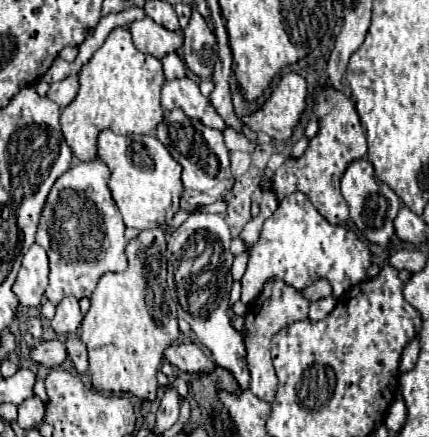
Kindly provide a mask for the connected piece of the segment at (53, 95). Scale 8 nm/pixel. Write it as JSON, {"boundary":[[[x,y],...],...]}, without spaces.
{"boundary":[[[69,76],[69,78],[61,80],[61,82],[53,82],[49,92],[47,92],[47,98],[53,100],[59,108],[65,108],[65,106],[69,106],[75,100],[77,88],[79,88],[77,76]]]}

